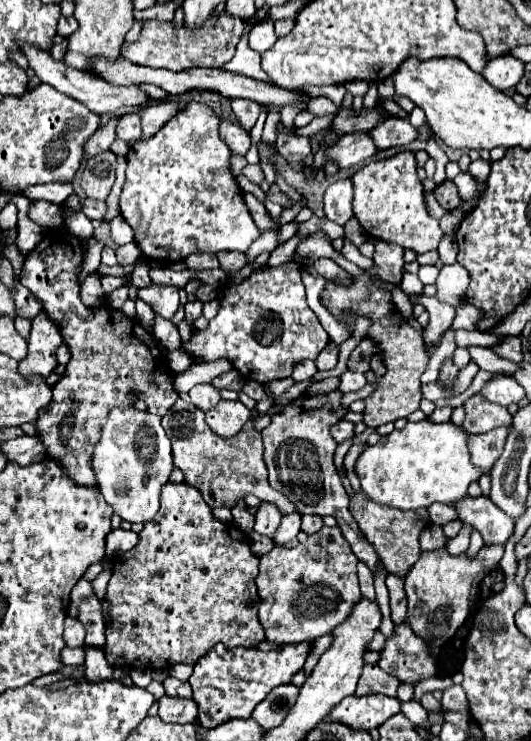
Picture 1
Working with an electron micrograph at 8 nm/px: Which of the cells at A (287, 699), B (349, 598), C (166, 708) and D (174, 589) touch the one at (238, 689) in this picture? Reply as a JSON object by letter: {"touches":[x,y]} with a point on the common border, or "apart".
{"A":{"touches":[268,694]},"B":{"touches":[295,642]},"C":{"touches":[196,705]},"D":{"touches":[225,646]}}

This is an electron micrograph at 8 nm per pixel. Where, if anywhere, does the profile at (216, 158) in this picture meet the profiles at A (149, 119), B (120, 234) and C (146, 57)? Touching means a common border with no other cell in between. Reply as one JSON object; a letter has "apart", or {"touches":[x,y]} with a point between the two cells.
{"A":{"touches":[161,127]},"B":{"touches":[129,226]},"C":"apart"}

